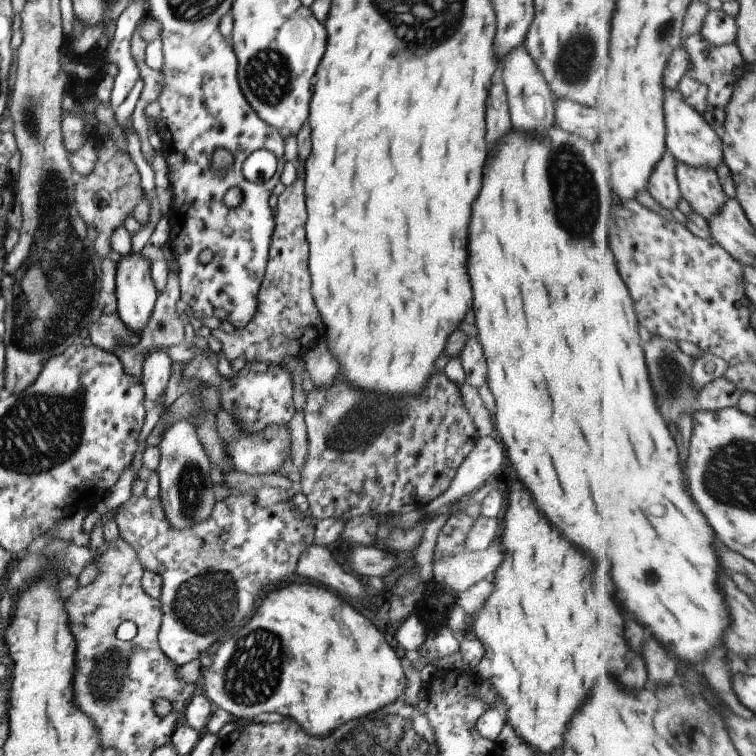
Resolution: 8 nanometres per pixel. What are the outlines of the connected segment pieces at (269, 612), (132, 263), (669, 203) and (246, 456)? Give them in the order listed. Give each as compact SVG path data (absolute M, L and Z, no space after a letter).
M292 582L274 592L269 590L252 620L238 628L232 638L218 642L212 665L200 680L200 690L214 707L224 709L231 716L230 724L262 712L278 712L293 718L309 735L316 737L330 734L342 722L392 704L400 695L404 696L406 688L400 658L376 624L330 590L308 582Z
M123 252L121 260L116 264L115 295L117 313L129 331L143 334L145 326L149 324L150 315L155 307L159 292L151 277L151 261L140 253Z
M669 150L656 167L648 190L656 202L668 210L678 208L679 202L684 199L678 176L679 162L676 155Z
M220 409L215 413L218 434L224 441L227 453L236 471L248 474L278 472L288 456L291 456L290 434L287 425L264 426L259 433L246 433L228 411Z

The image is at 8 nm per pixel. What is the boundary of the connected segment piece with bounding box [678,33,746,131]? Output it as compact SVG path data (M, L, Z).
M703 33L688 37L684 46L691 53L693 64L691 70L682 79L678 90L696 110L700 111L700 114L708 118L708 122L721 131L727 121L728 105L735 96L734 88L736 88L738 80L746 74L746 58L736 43L718 46L710 42Z

